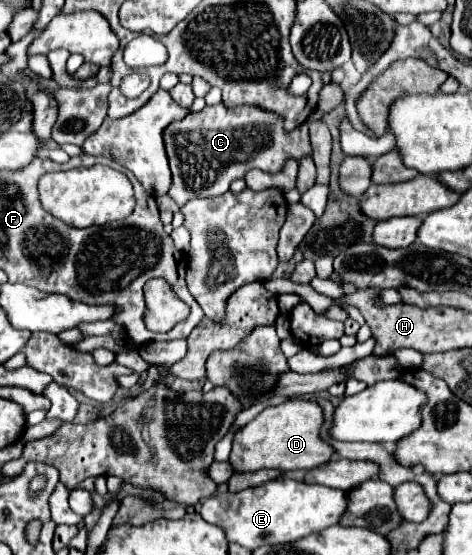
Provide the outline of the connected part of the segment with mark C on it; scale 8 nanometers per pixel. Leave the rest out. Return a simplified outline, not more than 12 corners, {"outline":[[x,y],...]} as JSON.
{"outline":[[220,103],[162,139],[180,207],[312,153],[306,125]]}

